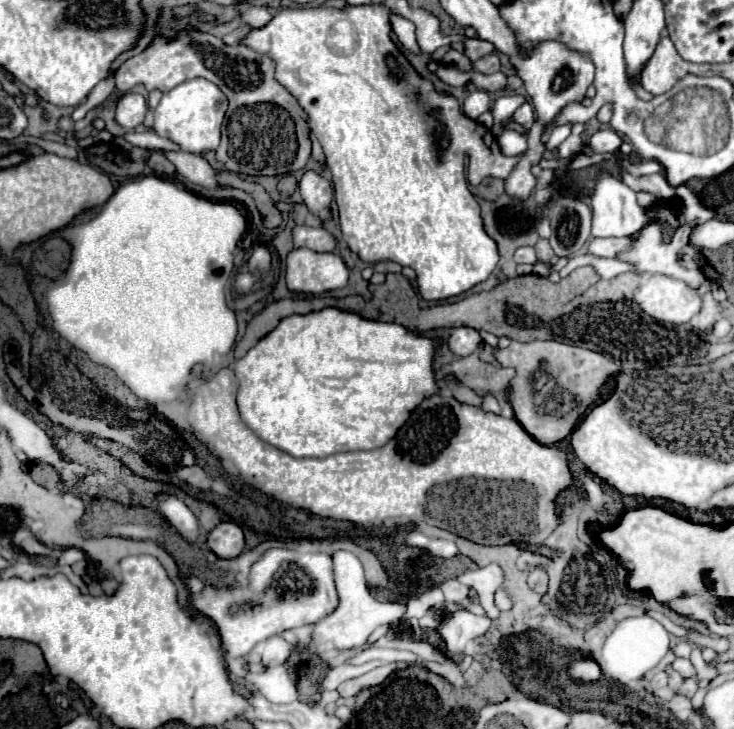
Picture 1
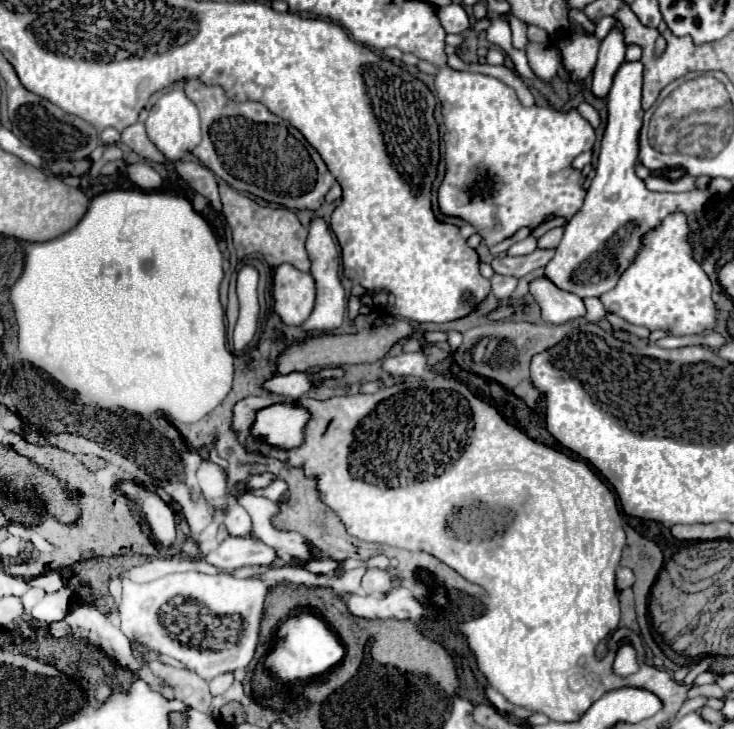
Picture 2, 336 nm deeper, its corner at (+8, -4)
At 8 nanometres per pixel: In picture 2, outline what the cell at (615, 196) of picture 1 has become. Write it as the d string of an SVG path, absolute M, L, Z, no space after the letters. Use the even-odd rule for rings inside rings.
M613 30L601 42L601 48L599 48L599 60L593 70L593 86L591 86L595 96L607 96L613 76L623 62L625 62L623 34L619 30Z

